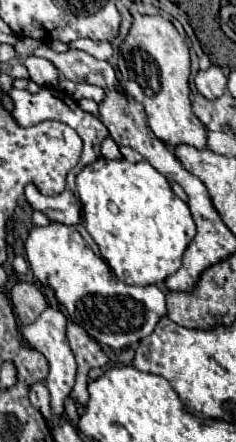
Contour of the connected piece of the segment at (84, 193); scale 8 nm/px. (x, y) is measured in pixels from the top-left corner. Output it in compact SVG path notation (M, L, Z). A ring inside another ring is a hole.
M98 157L76 177L84 227L114 275L128 285L160 285L182 265L182 255L196 235L188 205L178 199L164 175L148 161L128 163Z

